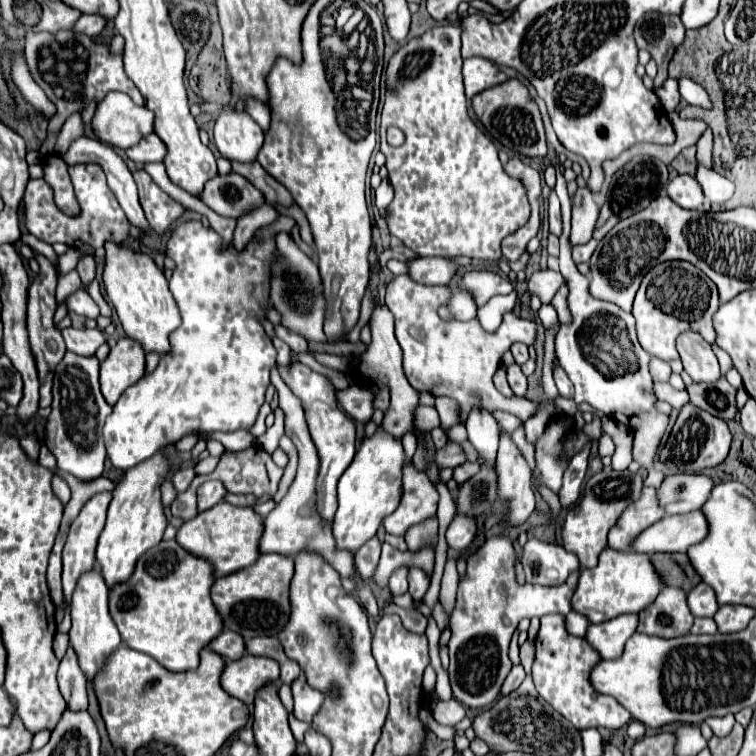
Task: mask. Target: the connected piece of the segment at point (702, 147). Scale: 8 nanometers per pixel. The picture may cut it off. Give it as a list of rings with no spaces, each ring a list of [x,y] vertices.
[[[707,129],[701,139],[697,141],[697,161],[705,167],[713,167],[711,163],[711,149],[713,149],[713,135],[711,135],[711,129]]]

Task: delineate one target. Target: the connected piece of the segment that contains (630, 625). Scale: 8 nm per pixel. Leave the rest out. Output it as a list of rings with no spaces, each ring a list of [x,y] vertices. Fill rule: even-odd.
[[[619,615],[599,625],[589,625],[585,639],[601,659],[617,659],[623,653],[627,639],[637,629],[637,615]]]

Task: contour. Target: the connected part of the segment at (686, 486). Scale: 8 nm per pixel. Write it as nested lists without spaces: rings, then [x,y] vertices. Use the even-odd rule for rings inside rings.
[[[675,473],[675,475],[665,475],[661,487],[657,489],[657,499],[665,515],[691,513],[701,509],[701,505],[709,499],[711,489],[713,489],[713,479],[709,475]]]

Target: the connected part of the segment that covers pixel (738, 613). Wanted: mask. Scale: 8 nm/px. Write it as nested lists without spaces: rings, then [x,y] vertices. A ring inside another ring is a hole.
[[[723,605],[719,607],[719,611],[715,613],[715,623],[719,633],[735,633],[735,631],[743,631],[747,627],[747,623],[753,619],[755,609],[747,607],[747,605]]]

